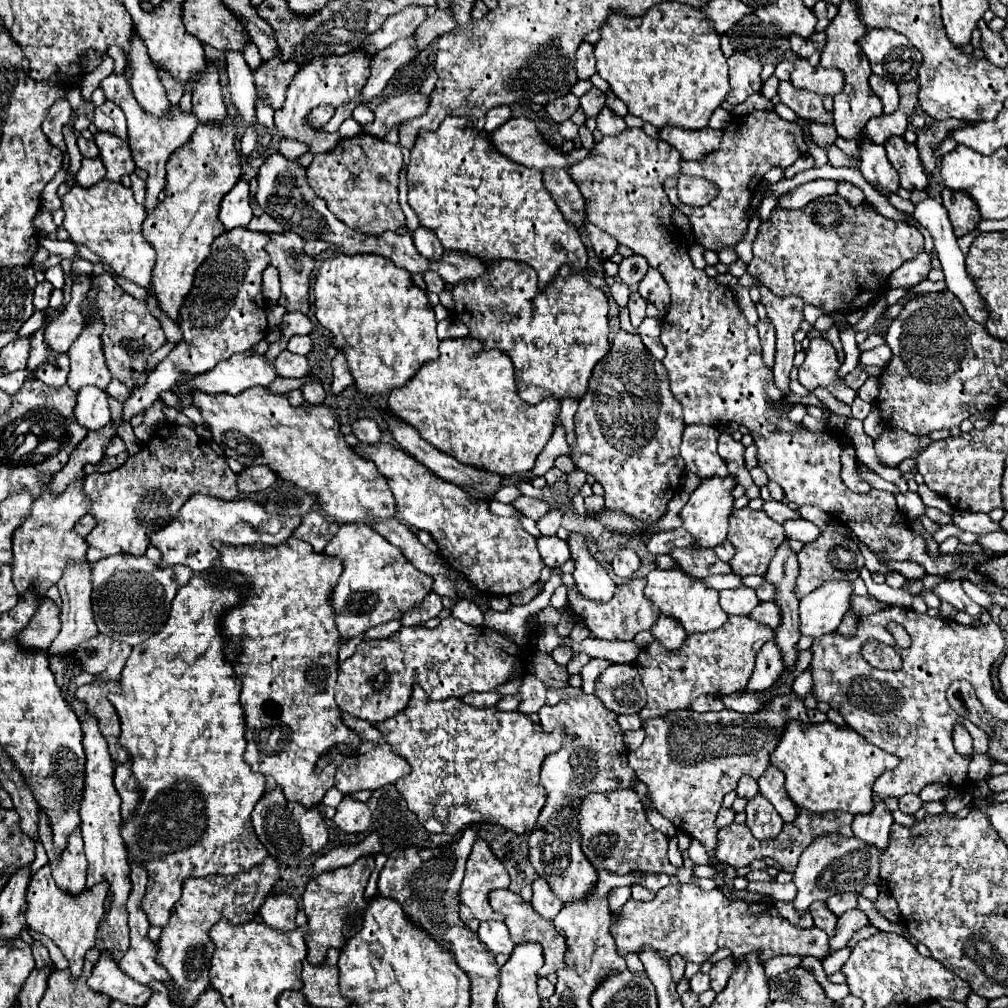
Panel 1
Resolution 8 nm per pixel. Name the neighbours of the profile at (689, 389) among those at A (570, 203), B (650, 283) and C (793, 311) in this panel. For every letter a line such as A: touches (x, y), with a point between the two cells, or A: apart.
A: touches (575, 184)
B: touches (666, 285)
C: touches (776, 383)

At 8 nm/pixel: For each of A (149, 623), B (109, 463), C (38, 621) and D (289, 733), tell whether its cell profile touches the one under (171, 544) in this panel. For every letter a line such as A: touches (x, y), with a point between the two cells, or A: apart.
A: touches (178, 565)
B: apart
C: apart
D: touches (253, 544)

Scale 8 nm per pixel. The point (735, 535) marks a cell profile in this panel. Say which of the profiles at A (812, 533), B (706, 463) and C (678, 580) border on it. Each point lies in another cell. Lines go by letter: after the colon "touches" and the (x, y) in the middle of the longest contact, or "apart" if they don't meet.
A: touches (784, 531)
B: apart
C: apart

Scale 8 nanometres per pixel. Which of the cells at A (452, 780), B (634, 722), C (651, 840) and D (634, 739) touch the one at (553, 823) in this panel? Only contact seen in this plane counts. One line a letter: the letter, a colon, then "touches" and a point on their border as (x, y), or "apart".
A: touches (540, 770)
B: touches (618, 723)
C: touches (579, 829)
D: touches (624, 742)

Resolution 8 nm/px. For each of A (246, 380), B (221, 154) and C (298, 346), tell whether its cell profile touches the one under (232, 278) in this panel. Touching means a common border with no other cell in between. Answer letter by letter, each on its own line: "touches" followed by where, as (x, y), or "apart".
A: touches (223, 360)
B: touches (195, 273)
C: apart

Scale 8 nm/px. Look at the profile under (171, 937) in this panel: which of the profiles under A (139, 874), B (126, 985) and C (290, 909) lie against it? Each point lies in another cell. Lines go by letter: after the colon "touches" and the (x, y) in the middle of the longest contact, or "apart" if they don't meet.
A: touches (168, 973)
B: apart
C: touches (261, 905)

